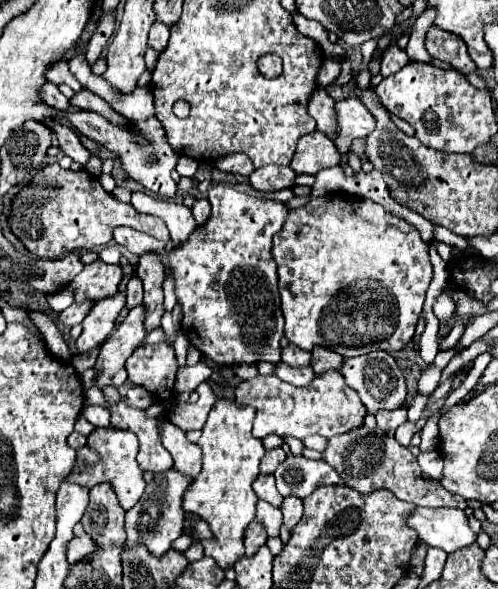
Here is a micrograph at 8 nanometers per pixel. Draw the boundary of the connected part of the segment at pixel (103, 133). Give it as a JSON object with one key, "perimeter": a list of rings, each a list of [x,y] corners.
{"perimeter":[[[78,110],[78,112],[74,112],[74,116],[72,116],[70,122],[74,124],[74,128],[76,128],[78,132],[82,132],[82,134],[86,134],[88,138],[92,138],[92,140],[104,144],[108,150],[116,152],[116,154],[120,156],[122,164],[124,164],[124,172],[126,172],[132,180],[144,184],[148,190],[156,192],[156,194],[162,196],[162,198],[174,198],[174,196],[176,196],[176,182],[170,178],[170,172],[172,172],[172,168],[176,166],[176,162],[178,162],[178,154],[176,154],[176,152],[170,148],[170,144],[166,142],[164,126],[160,124],[158,118],[150,118],[150,120],[146,120],[146,122],[134,122],[136,130],[150,138],[150,144],[148,144],[148,146],[138,146],[138,144],[134,142],[134,138],[132,138],[124,128],[112,126],[106,118],[102,118],[102,116],[96,114],[96,112]]]}

